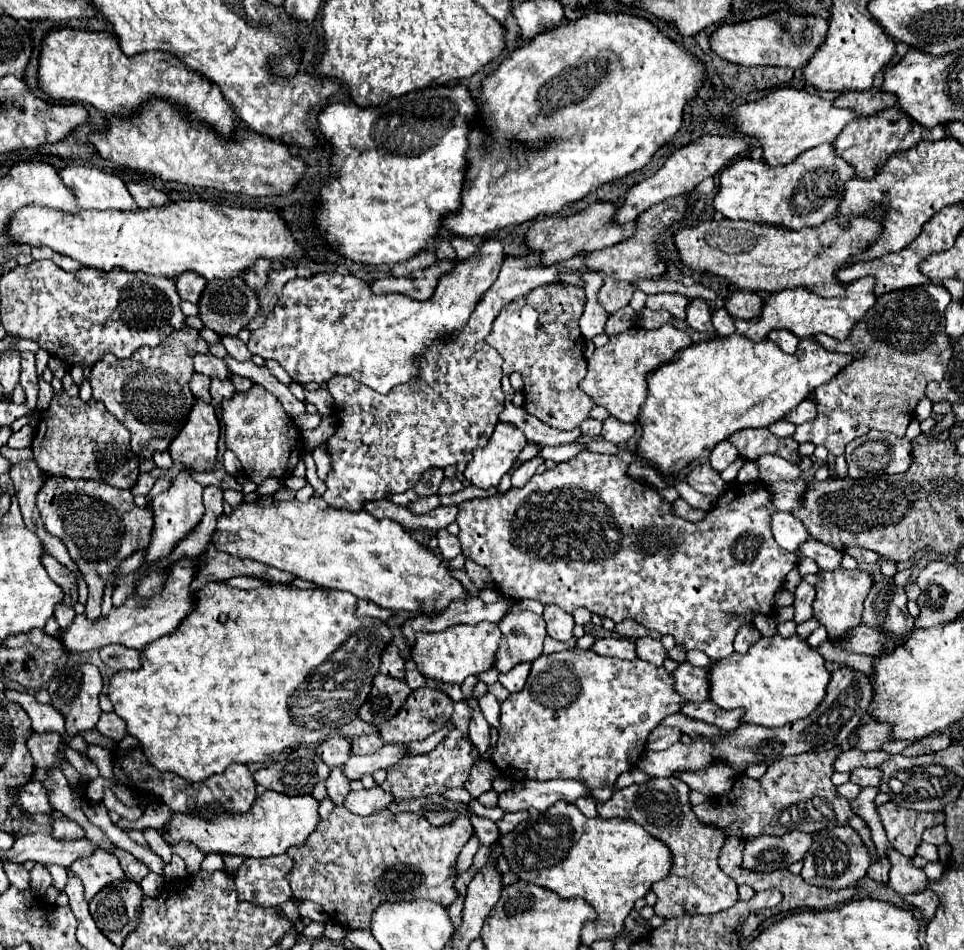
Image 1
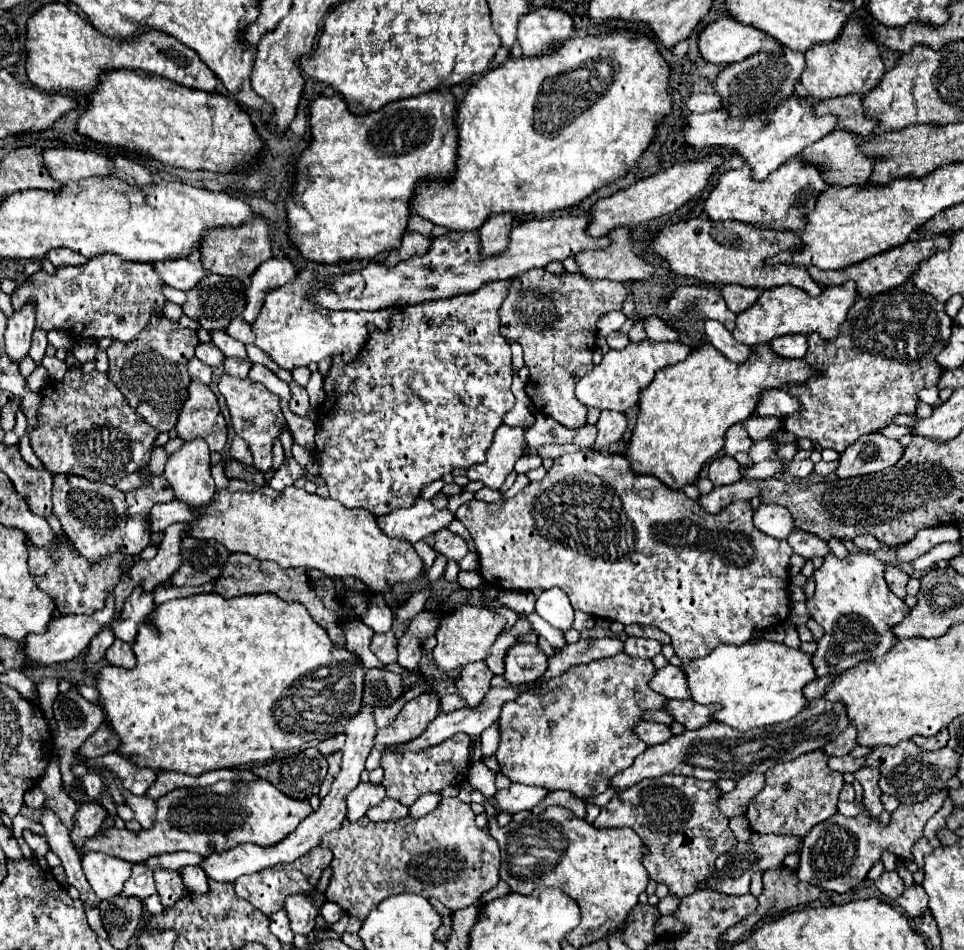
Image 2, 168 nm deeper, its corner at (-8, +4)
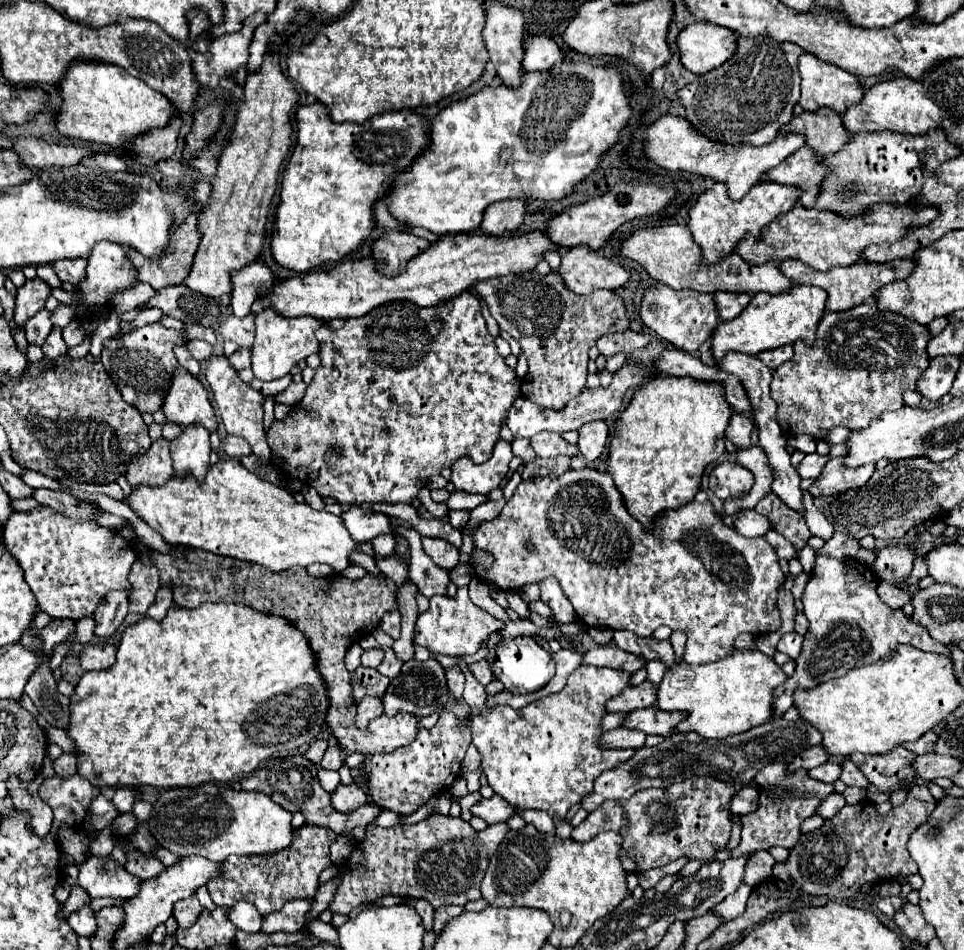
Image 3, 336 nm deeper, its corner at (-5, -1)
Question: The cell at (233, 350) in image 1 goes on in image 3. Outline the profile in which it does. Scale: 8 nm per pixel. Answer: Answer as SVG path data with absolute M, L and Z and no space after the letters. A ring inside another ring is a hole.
M253 315L237 319L237 317L227 317L221 323L219 329L221 337L225 341L235 341L239 347L251 349L253 347L253 337L255 337L255 327L253 327Z

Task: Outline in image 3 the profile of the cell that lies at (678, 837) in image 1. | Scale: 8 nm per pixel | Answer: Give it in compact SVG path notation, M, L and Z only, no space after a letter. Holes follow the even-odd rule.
M695 775L667 789L641 789L625 801L603 803L581 825L605 825L605 829L611 825L611 829L623 835L621 861L627 873L663 867L679 857L713 861L729 843L729 803L733 793L735 787L729 783Z

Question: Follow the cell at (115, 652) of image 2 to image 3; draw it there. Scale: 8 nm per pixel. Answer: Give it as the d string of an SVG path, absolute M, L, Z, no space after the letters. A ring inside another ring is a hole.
M95 643L87 645L81 651L81 667L85 671L97 671L97 669L109 669L115 661L115 645L111 643Z

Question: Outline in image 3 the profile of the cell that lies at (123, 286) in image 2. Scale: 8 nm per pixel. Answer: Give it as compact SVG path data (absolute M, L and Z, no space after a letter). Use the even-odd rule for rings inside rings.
M97 243L97 247L93 247L93 255L89 257L89 263L87 263L87 269L85 269L85 279L77 283L79 293L73 293L73 303L69 303L69 305L59 303L59 307L51 315L51 323L63 329L71 321L79 319L77 317L79 307L83 307L87 313L107 309L107 307L111 307L111 299L113 299L115 293L131 289L137 283L139 283L137 281L137 269L133 267L133 263L129 259L127 249L117 245L117 243Z

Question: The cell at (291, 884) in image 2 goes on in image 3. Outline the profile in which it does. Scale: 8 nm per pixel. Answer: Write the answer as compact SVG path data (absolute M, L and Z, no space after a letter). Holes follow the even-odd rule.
M303 825L299 829L293 831L293 843L285 849L285 851L279 851L277 855L255 855L255 857L235 857L231 855L223 865L225 865L225 875L221 879L213 879L213 883L207 885L209 893L211 893L211 899L215 901L215 905L219 907L233 907L235 903L239 901L247 901L251 905L255 905L255 909L265 917L269 913L275 913L279 911L285 901L291 901L291 899L311 899L315 893L317 893L317 877L319 873L331 865L331 859L329 859L329 845L335 841L335 833L327 827L319 827L319 825Z

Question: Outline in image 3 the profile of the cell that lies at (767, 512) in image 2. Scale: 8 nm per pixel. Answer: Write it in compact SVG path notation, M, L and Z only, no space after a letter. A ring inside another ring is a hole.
M753 509L743 511L743 515L739 513L735 527L745 537L763 537L769 529L773 529L773 525L769 525L769 519L765 519L765 515L759 515Z

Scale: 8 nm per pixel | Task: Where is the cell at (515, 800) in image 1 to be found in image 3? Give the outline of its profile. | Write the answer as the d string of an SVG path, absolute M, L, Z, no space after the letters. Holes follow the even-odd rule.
M493 795L491 799L481 799L475 807L471 807L471 813L481 817L485 823L493 825L493 823L503 823L509 817L517 815L519 809L515 805L511 805L509 801L505 801L499 795Z

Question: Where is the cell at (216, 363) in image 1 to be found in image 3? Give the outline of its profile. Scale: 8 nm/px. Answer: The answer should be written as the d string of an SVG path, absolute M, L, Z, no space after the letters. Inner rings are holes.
M189 341L187 349L189 349L191 357L197 361L207 361L213 357L213 347L207 341Z

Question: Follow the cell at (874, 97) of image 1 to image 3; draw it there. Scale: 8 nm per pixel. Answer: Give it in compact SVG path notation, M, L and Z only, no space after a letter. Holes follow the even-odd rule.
M821 107L817 111L803 111L793 117L779 133L803 133L807 145L813 147L819 155L829 155L839 151L853 135L845 129L841 115L831 107Z

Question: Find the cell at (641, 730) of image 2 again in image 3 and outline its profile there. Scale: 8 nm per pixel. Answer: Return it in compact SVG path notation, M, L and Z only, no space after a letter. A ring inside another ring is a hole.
M617 727L613 731L607 731L601 737L601 743L605 743L605 747L617 747L617 749L641 749L645 745L647 735L643 731L637 729L627 729L627 727Z

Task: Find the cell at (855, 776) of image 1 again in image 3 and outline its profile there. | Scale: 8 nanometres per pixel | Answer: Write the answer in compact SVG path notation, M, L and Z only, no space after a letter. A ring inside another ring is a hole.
M853 761L843 763L843 773L841 773L841 781L845 785L855 785L855 787L863 787L867 789L871 783L867 781L865 775L861 775L861 771L857 771L857 765Z

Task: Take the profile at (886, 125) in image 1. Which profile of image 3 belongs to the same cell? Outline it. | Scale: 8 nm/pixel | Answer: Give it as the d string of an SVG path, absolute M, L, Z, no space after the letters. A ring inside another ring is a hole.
M803 145L781 165L767 171L765 179L785 185L799 185L803 189L799 203L813 207L817 197L821 195L821 183L829 177L829 173L831 169L821 161L821 157L811 147Z

